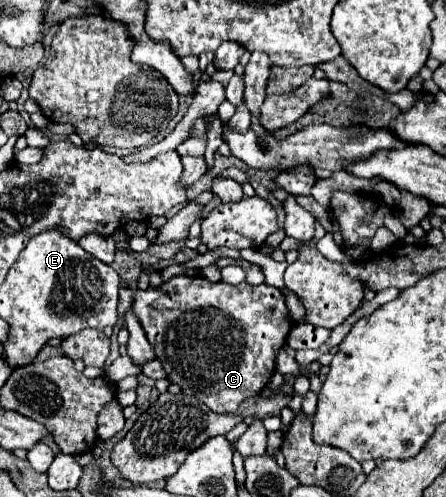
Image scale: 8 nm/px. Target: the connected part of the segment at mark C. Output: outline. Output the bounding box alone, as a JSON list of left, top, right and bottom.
[131,276,291,414]

